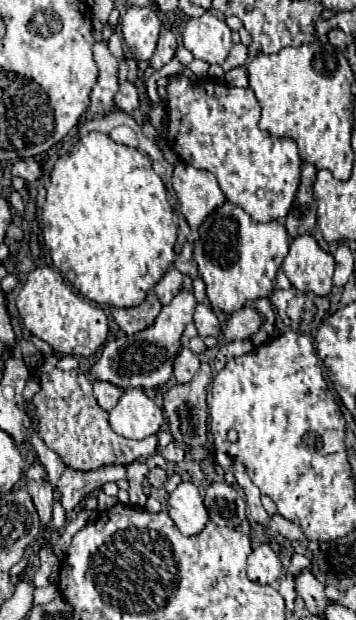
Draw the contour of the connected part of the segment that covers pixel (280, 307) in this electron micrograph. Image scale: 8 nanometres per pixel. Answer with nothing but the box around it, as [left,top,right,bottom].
[270,288,298,326]

